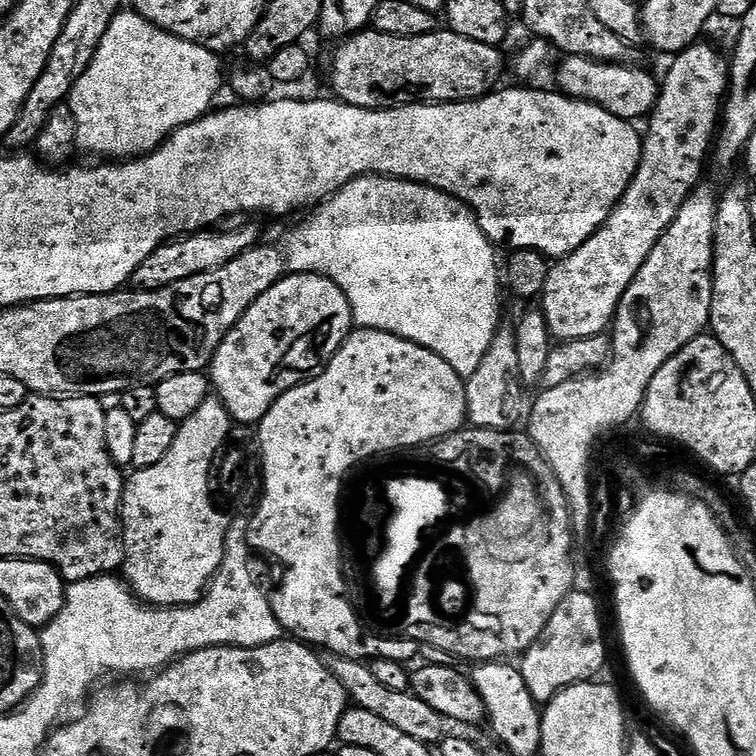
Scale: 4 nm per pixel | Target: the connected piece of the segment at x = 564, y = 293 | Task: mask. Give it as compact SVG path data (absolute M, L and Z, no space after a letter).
M694 43L685 52L675 53L673 60L676 61L669 66L668 73L662 76L660 97L647 121L648 136L646 132L642 140L644 153L640 156L640 165L626 194L622 194L622 198L614 206L610 218L606 218L600 229L586 238L586 242L582 242L578 250L559 257L552 264L544 287L542 311L551 335L557 341L590 338L609 331L610 325L615 321L620 299L626 294L630 282L634 282L638 270L642 270L642 262L650 258L650 250L654 250L662 234L666 234L682 202L686 202L688 195L701 183L700 171L704 168L704 159L710 156L710 149L718 132L718 121L722 116L722 105L730 87L729 61L714 45L704 43Z

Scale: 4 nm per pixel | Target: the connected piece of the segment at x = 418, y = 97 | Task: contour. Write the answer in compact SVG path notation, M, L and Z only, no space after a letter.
M365 30L339 41L333 48L336 49L328 60L328 80L336 91L333 92L335 99L359 108L391 108L413 102L479 100L501 83L500 75L504 72L504 60L497 45L474 42L474 38L466 38L451 30L437 30L421 36L391 36Z

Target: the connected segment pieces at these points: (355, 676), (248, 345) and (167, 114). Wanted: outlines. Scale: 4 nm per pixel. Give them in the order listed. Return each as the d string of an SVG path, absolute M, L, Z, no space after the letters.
M329 655L326 660L328 669L334 674L346 691L348 691L349 701L355 707L362 710L370 710L370 714L375 714L386 722L390 722L398 730L403 730L410 738L429 746L439 746L446 735L446 721L438 710L426 706L422 698L418 698L415 692L399 692L390 690L374 678L371 667L364 660L352 660L348 656Z
M315 272L285 274L278 283L270 286L270 290L266 290L266 294L254 301L218 346L210 365L211 387L237 425L259 425L282 394L324 373L353 328L350 302L333 280L317 276Z
M122 10L110 22L110 30L106 30L106 34L102 34L102 42L98 42L98 50L94 54L90 66L80 74L76 80L76 84L68 94L66 103L70 106L70 110L74 110L74 118L78 121L77 149L81 153L93 152L96 155L93 157L96 158L135 158L137 156L144 156L148 152L153 152L173 132L176 132L182 126L193 124L201 116L208 115L210 109L213 107L212 99L219 94L222 84L220 60L221 57L217 53L211 52L211 50L202 47L200 44L195 44L193 40L183 40L166 30L162 30L158 26L154 26L146 18L139 16L135 10Z

